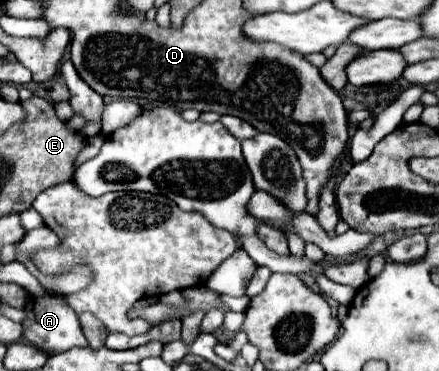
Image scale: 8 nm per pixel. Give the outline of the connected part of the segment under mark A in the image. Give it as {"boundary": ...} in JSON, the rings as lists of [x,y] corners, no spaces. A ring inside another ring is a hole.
{"boundary":[[[53,295],[53,299],[33,299],[33,303],[27,307],[27,317],[23,321],[23,327],[25,327],[25,339],[43,351],[61,353],[73,347],[87,347],[87,339],[79,325],[79,317],[67,305],[63,295]]]}

